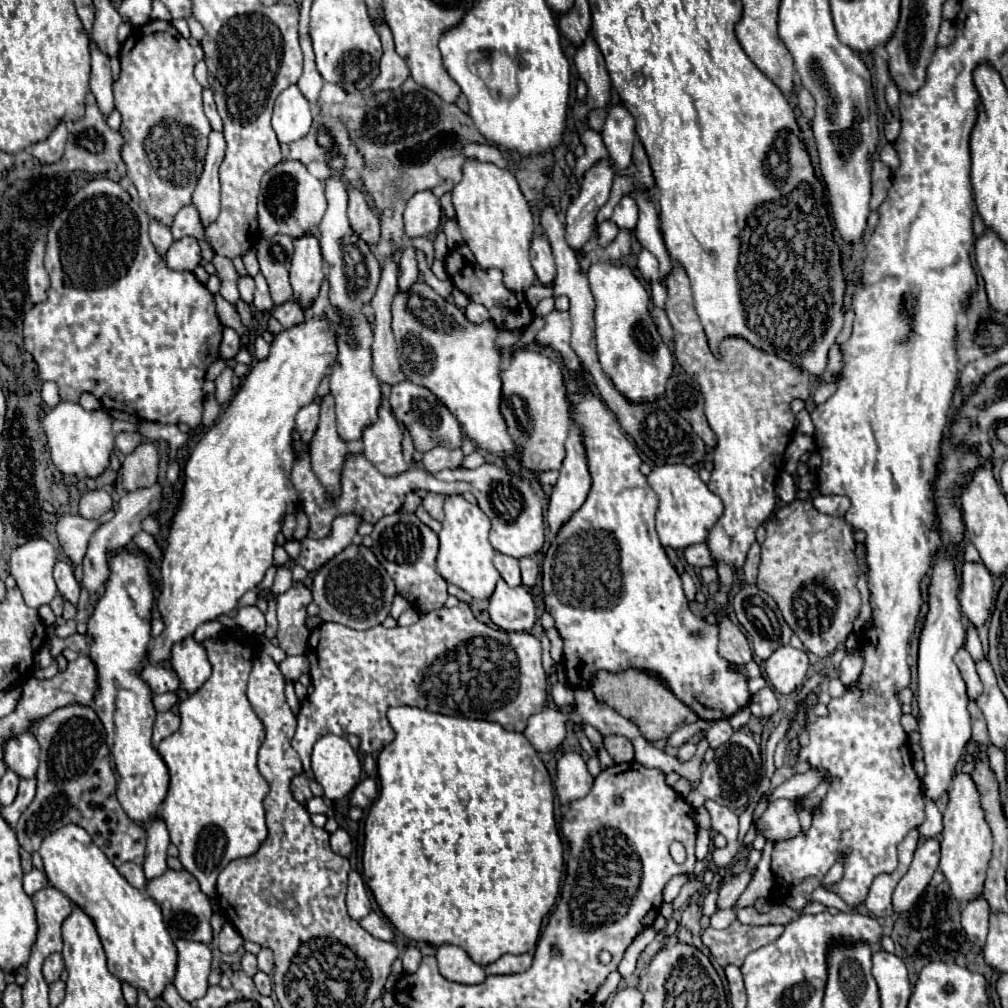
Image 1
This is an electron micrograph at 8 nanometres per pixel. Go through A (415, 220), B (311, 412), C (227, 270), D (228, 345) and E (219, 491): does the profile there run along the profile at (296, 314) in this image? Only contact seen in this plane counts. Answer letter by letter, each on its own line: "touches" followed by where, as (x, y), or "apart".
A: apart
B: apart
C: apart
D: apart
E: touches (293, 324)

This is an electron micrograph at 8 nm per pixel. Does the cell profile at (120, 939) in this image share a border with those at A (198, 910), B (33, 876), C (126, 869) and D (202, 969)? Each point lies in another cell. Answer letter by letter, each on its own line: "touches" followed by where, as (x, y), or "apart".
A: touches (161, 913)
B: touches (46, 877)
C: touches (128, 881)
D: touches (176, 961)

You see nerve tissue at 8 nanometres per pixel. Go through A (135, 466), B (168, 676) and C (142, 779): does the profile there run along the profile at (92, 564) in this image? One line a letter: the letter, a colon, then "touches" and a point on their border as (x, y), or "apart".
A: touches (140, 487)
B: apart
C: touches (107, 566)

